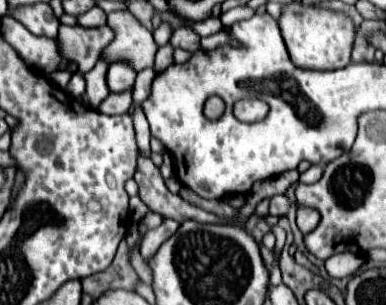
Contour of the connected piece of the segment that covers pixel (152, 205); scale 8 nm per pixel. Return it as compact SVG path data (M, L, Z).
M139 156L135 182L139 184L139 198L147 204L147 208L151 212L161 214L163 218L171 218L171 220L177 220L177 222L197 220L197 222L203 222L203 224L205 222L209 222L209 224L227 222L223 218L217 218L211 212L205 212L199 206L189 204L179 194L171 194L165 186L165 180L161 178L159 168L149 158Z

